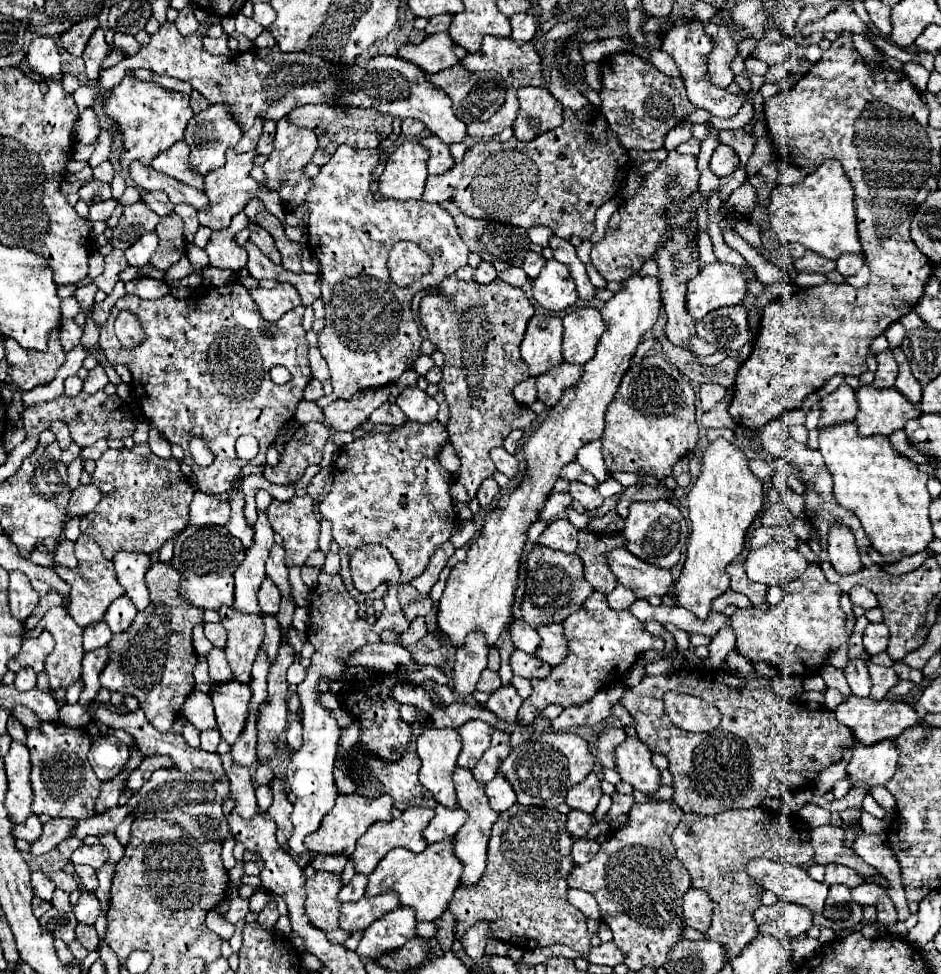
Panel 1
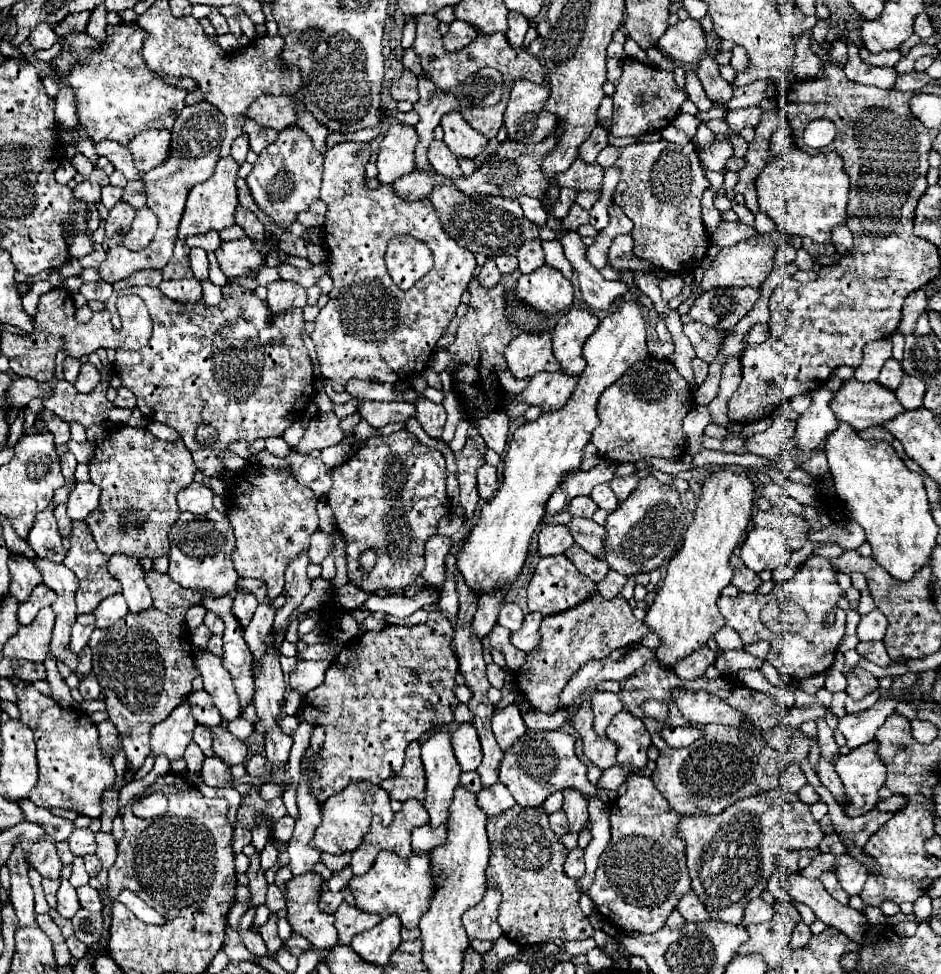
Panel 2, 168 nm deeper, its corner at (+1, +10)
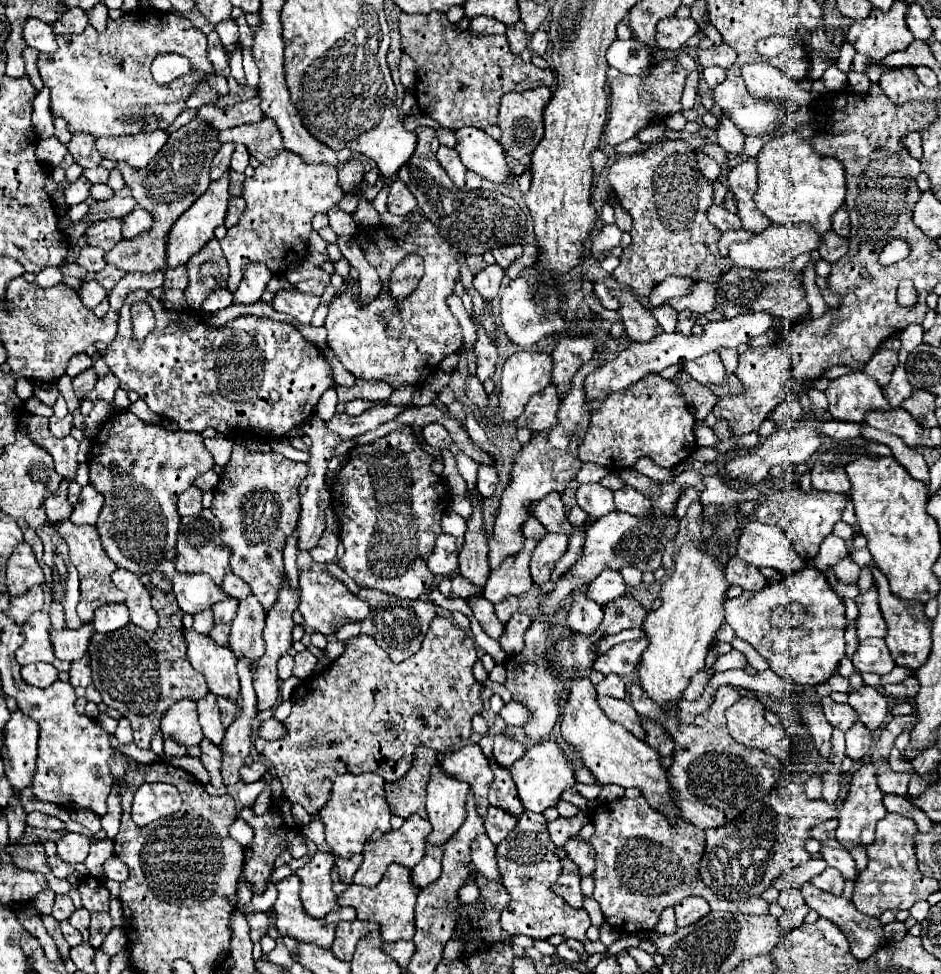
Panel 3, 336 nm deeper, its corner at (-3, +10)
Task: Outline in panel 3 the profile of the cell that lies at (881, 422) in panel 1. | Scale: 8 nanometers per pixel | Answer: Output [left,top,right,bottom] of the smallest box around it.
[825,372,891,422]

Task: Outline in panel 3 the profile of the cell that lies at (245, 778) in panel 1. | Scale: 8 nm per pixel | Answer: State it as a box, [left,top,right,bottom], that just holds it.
[197,692,225,746]

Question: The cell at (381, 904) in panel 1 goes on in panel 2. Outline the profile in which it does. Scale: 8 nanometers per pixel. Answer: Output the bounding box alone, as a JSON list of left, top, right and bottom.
[335,904,379,944]

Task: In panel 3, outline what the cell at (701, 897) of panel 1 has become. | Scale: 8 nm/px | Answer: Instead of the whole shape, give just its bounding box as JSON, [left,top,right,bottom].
[675,896,711,928]

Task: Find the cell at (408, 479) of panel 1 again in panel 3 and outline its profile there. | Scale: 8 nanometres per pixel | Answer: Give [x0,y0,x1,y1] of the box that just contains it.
[331,426,451,598]

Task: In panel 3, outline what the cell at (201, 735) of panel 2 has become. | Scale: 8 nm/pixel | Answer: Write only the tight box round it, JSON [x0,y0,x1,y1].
[199,738,224,789]

